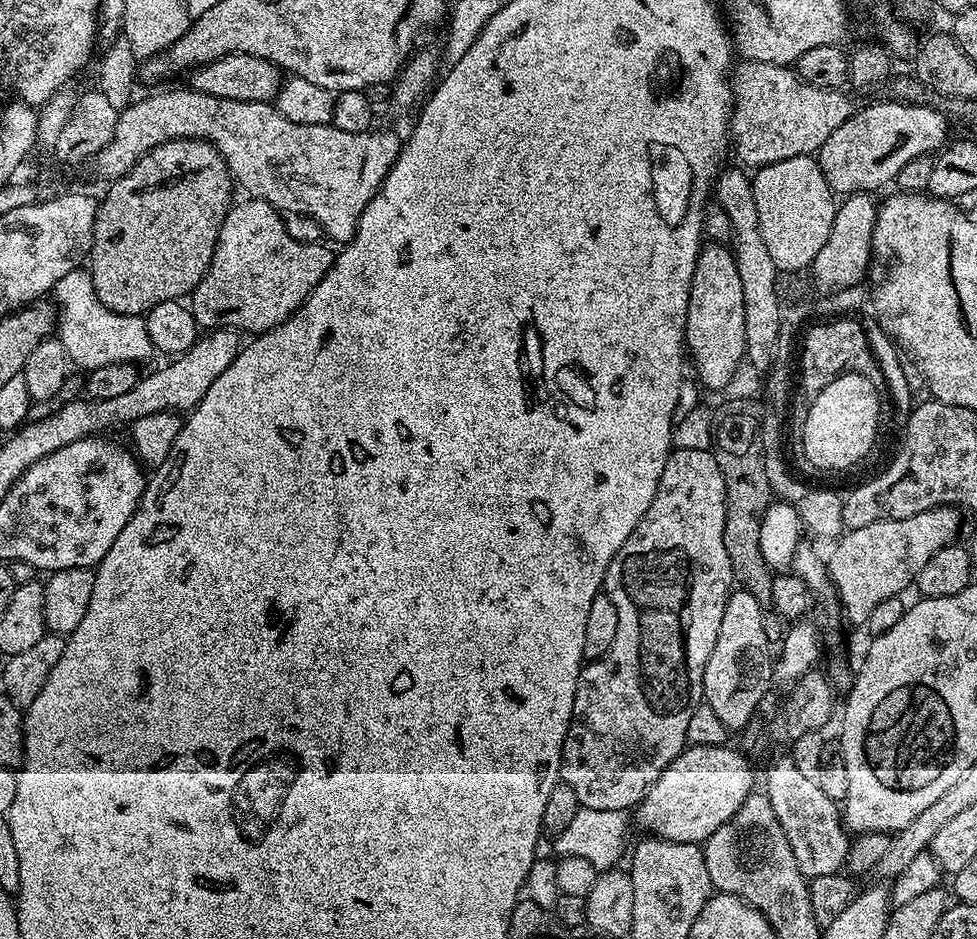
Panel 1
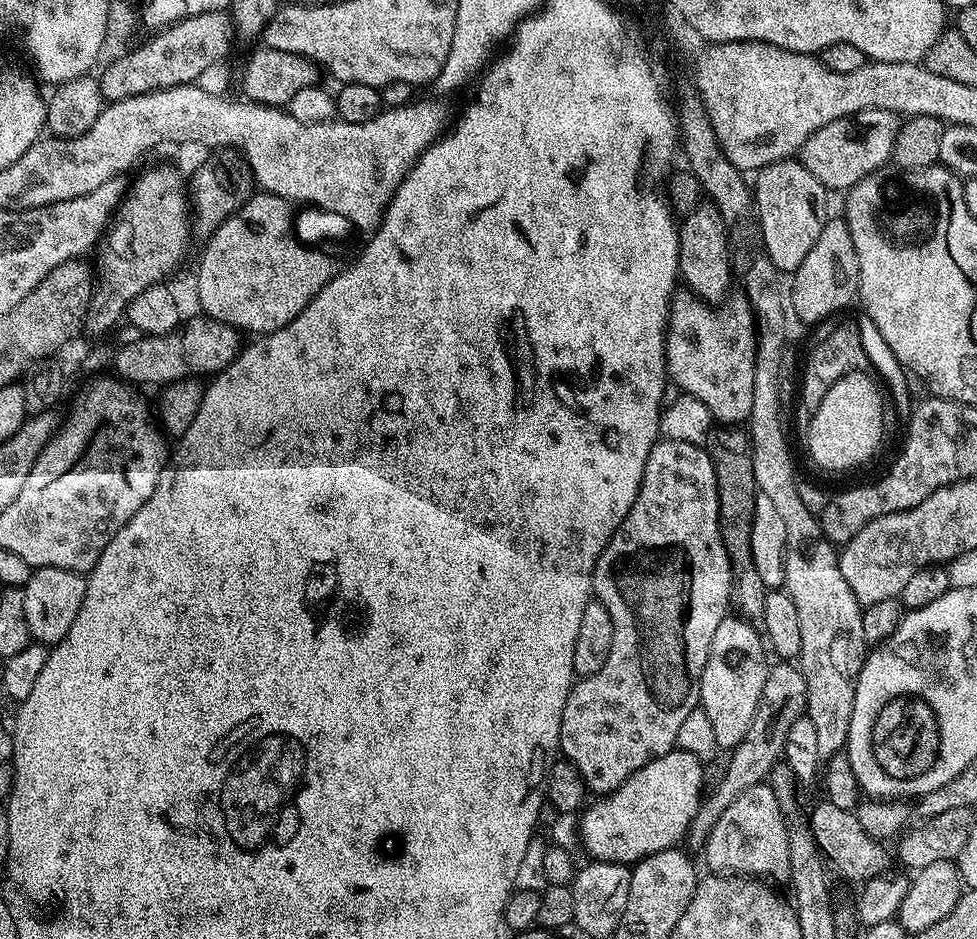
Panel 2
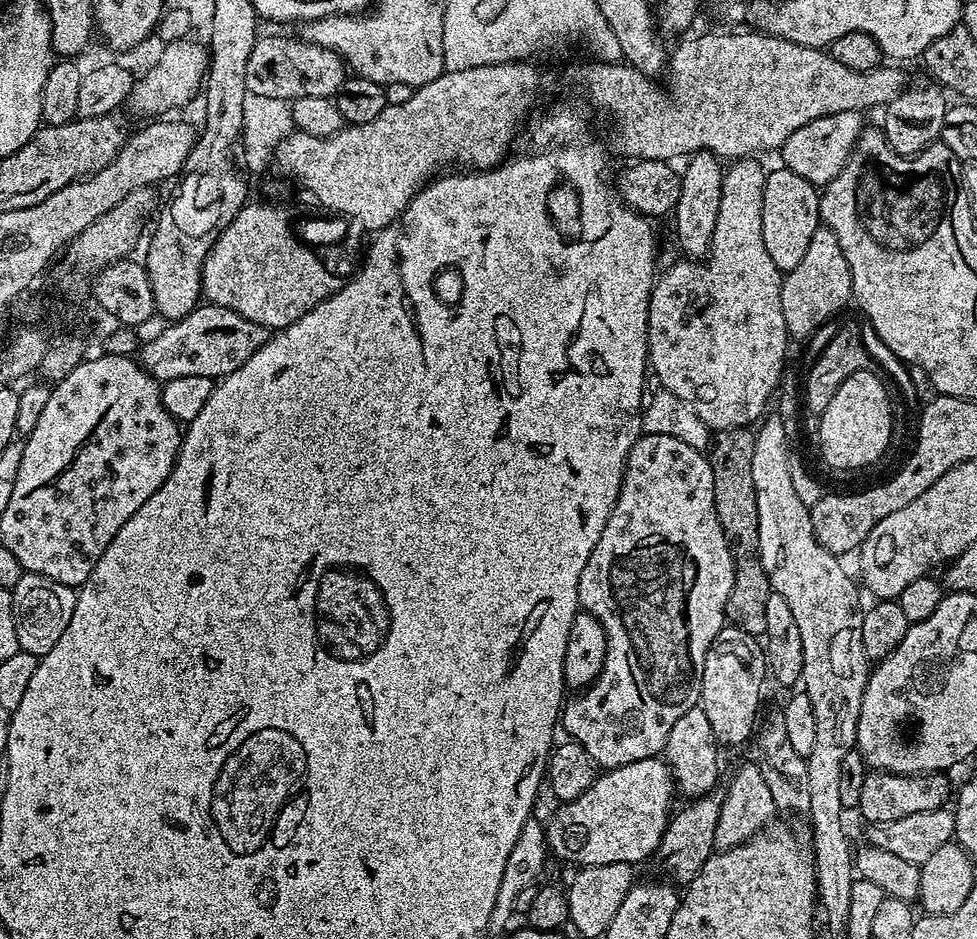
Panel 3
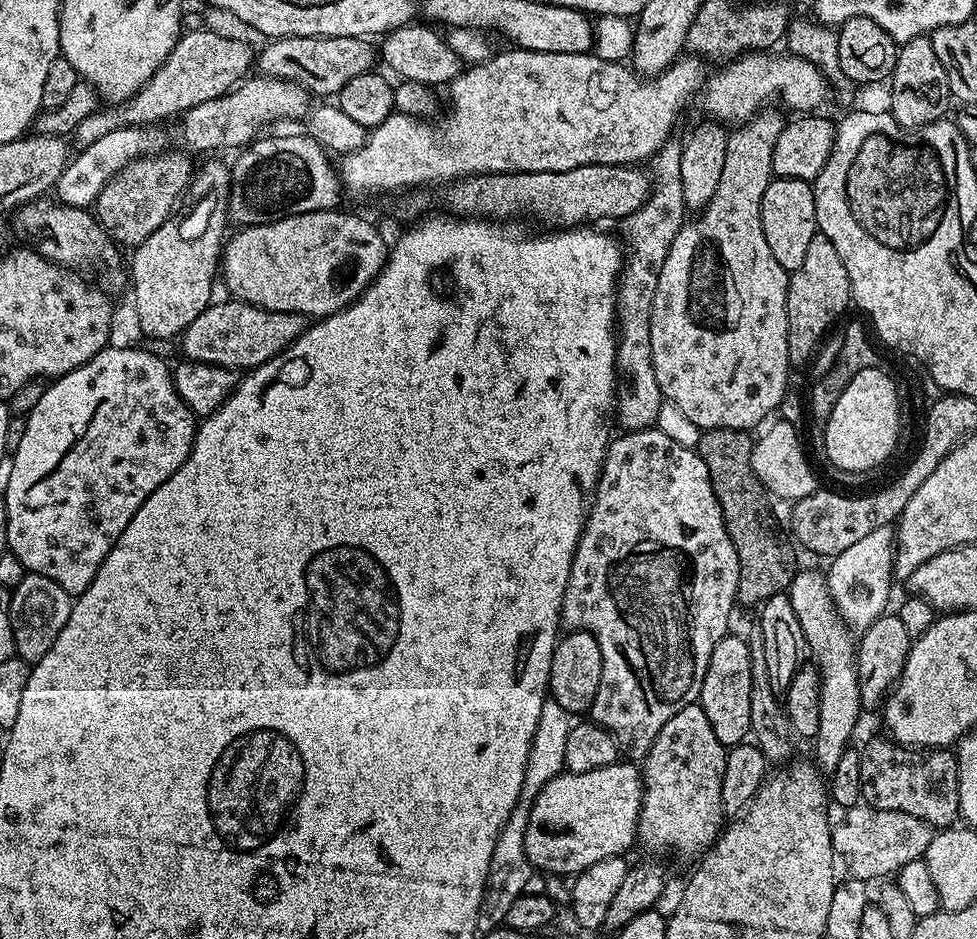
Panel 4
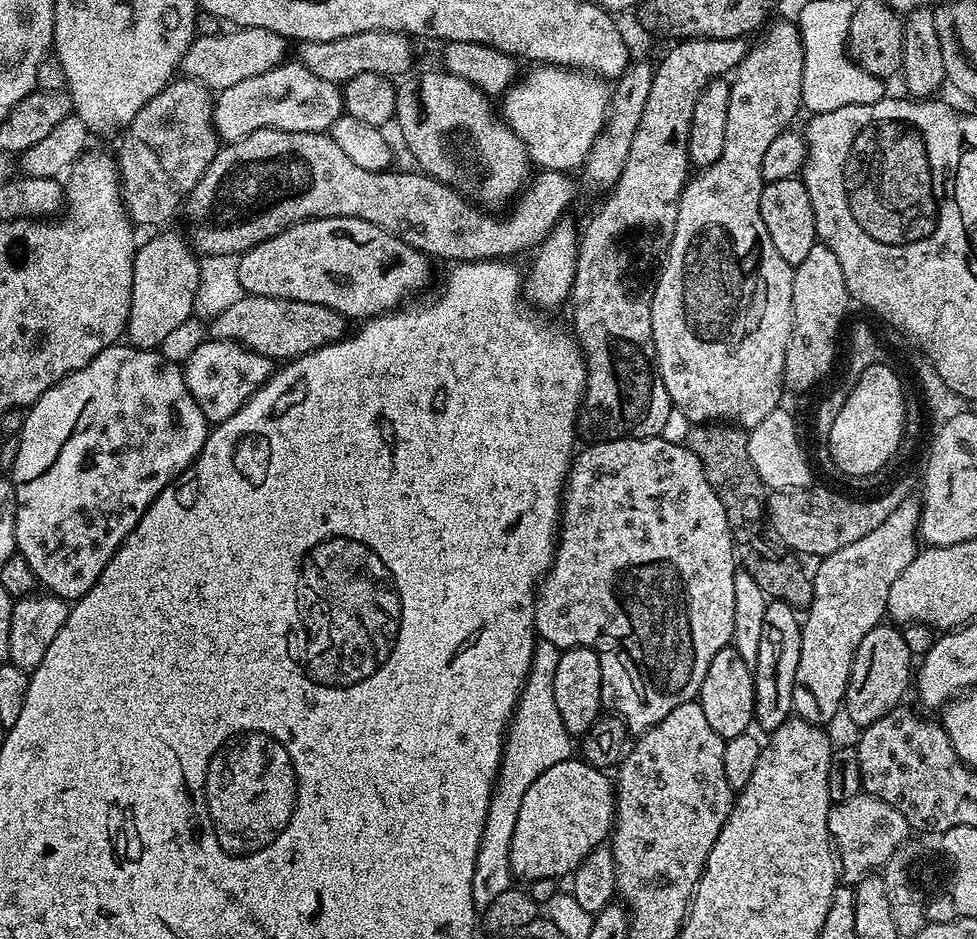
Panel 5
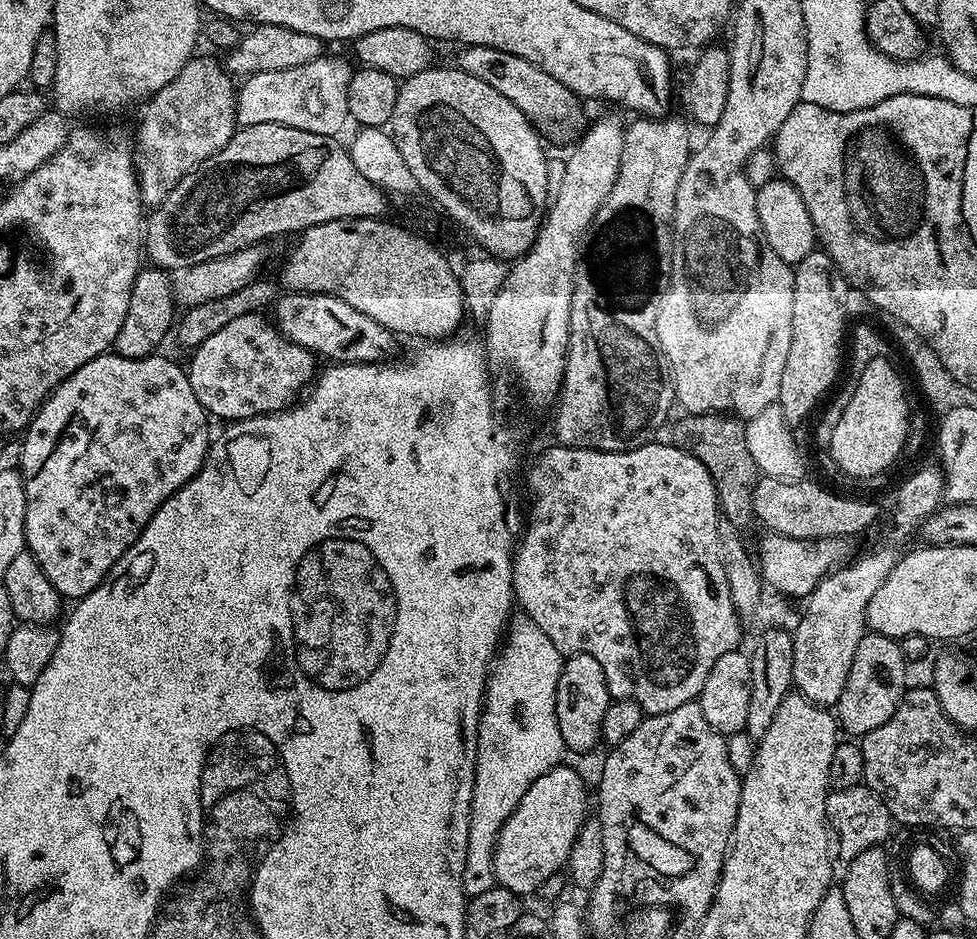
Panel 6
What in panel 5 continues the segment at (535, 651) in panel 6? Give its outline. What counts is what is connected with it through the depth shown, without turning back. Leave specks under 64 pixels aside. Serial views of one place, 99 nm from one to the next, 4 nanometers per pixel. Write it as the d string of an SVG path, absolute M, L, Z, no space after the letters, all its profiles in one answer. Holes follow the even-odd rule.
M540 640L536 645L536 653L528 671L524 688L520 692L520 700L508 725L504 738L504 757L500 759L500 773L496 776L496 786L490 798L490 810L486 814L486 826L482 830L482 838L478 846L478 858L474 862L474 902L477 909L483 910L510 887L513 887L514 877L510 866L510 838L514 838L514 825L518 822L518 810L522 806L522 794L534 786L534 778L542 774L550 766L569 759L573 755L573 737L568 735L566 726L562 726L562 718L558 714L558 706L554 703L554 670L558 666L561 649L550 642Z

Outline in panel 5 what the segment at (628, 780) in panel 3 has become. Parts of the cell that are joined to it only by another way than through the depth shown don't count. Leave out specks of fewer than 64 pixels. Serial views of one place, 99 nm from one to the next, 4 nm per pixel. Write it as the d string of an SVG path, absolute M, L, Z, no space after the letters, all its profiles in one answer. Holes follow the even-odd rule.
M569 758L534 778L534 786L522 794L514 838L510 838L510 866L517 881L571 877L586 854L609 839L616 822L616 789L608 775L583 758Z

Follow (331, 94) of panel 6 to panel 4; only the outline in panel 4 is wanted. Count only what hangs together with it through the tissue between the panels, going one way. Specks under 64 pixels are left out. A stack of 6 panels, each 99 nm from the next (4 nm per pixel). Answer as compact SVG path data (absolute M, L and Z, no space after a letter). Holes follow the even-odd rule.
M263 74L254 76L241 80L232 91L225 92L210 102L202 102L183 113L179 121L180 136L189 148L189 153L212 154L215 153L212 152L215 148L240 150L257 139L259 132L256 131L271 120L296 120L299 116L300 119L307 117L310 111L310 94L302 85Z

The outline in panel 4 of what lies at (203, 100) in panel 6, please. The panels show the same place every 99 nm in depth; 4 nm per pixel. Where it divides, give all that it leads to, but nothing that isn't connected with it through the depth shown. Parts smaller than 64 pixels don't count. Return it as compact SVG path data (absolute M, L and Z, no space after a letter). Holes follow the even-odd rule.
M160 155L142 156L127 164L96 199L94 205L96 219L113 241L125 249L128 247L128 250L132 250L136 245L146 242L146 238L150 238L150 234L154 234L158 226L168 221L177 207L176 199L183 192L185 195L194 175L194 164L192 168L187 155L184 155L185 157Z

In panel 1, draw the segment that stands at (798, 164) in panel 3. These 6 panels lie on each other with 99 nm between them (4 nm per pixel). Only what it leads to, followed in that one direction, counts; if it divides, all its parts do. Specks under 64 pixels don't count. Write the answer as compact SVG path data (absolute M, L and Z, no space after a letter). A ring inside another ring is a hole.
M891 102L892 104L868 104L864 109L853 111L850 118L846 118L846 122L842 122L842 126L838 126L838 130L834 130L834 134L830 134L830 138L826 138L826 142L821 146L818 153L820 161L820 169L826 178L826 182L832 188L833 193L841 194L872 194L875 193L875 188L880 188L883 184L891 185L895 181L898 170L902 170L902 166L906 166L908 162L919 156L936 154L941 151L949 143L950 135L948 136L948 120L949 117L939 112L936 108L927 108L924 102Z

